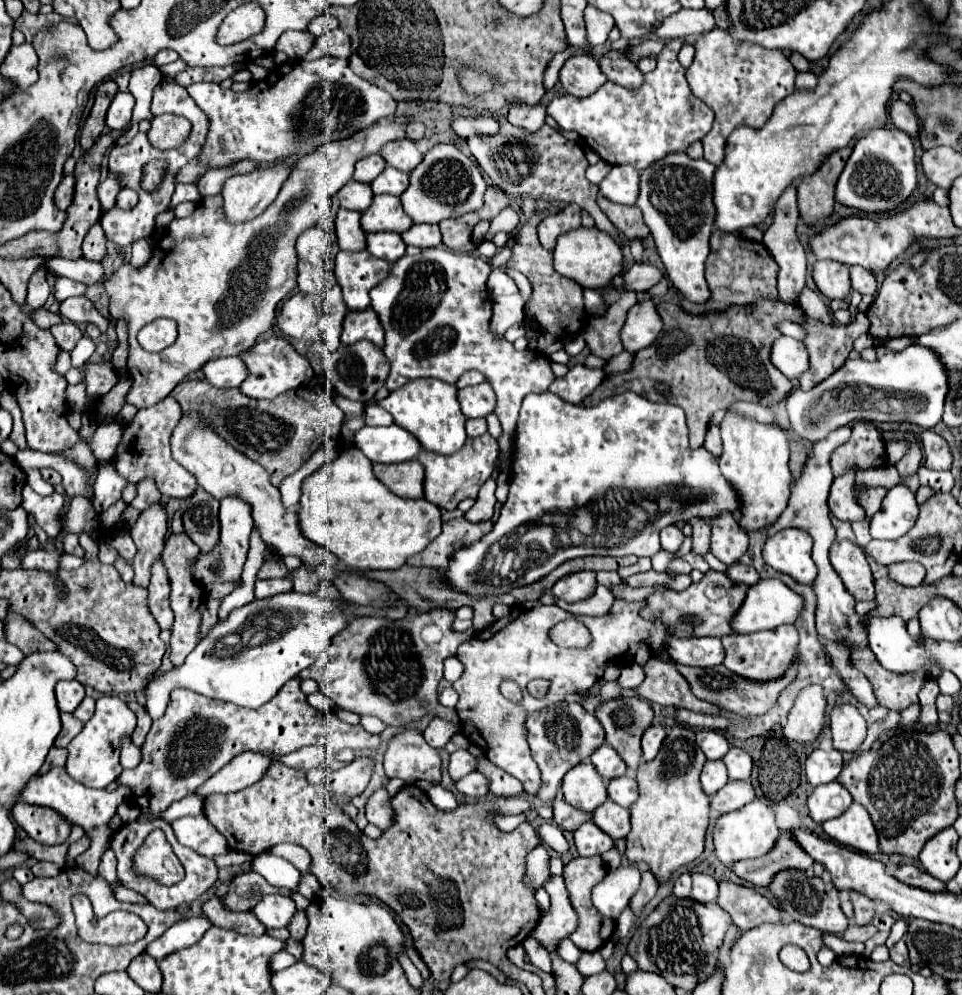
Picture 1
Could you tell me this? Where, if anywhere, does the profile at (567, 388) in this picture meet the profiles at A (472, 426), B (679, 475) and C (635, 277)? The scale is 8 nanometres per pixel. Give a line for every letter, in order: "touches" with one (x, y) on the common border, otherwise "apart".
A: apart
B: touches (563, 399)
C: apart

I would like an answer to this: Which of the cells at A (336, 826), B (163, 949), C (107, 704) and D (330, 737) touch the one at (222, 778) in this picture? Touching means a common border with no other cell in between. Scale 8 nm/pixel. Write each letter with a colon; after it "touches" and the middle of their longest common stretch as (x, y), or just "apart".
A: touches (244, 787)
B: apart
C: apart
D: touches (238, 755)

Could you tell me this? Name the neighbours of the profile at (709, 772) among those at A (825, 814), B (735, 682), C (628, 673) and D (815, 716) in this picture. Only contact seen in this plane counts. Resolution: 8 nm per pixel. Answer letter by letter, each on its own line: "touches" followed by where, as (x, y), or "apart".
A: apart
B: apart
C: apart
D: apart

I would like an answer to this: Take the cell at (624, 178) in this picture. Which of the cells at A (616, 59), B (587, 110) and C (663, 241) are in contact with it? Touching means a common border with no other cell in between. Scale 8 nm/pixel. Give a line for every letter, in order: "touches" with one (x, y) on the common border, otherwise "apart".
A: apart
B: touches (627, 164)
C: touches (638, 187)

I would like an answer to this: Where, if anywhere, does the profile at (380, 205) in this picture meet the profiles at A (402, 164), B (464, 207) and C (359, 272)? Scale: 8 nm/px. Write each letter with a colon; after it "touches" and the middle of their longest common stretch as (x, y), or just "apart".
A: apart
B: touches (405, 210)
C: apart

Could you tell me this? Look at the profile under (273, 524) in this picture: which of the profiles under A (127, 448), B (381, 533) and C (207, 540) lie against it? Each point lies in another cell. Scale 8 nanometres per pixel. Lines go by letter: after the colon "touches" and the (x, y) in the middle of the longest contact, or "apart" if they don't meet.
A: touches (178, 461)
B: touches (302, 535)
C: touches (209, 493)

